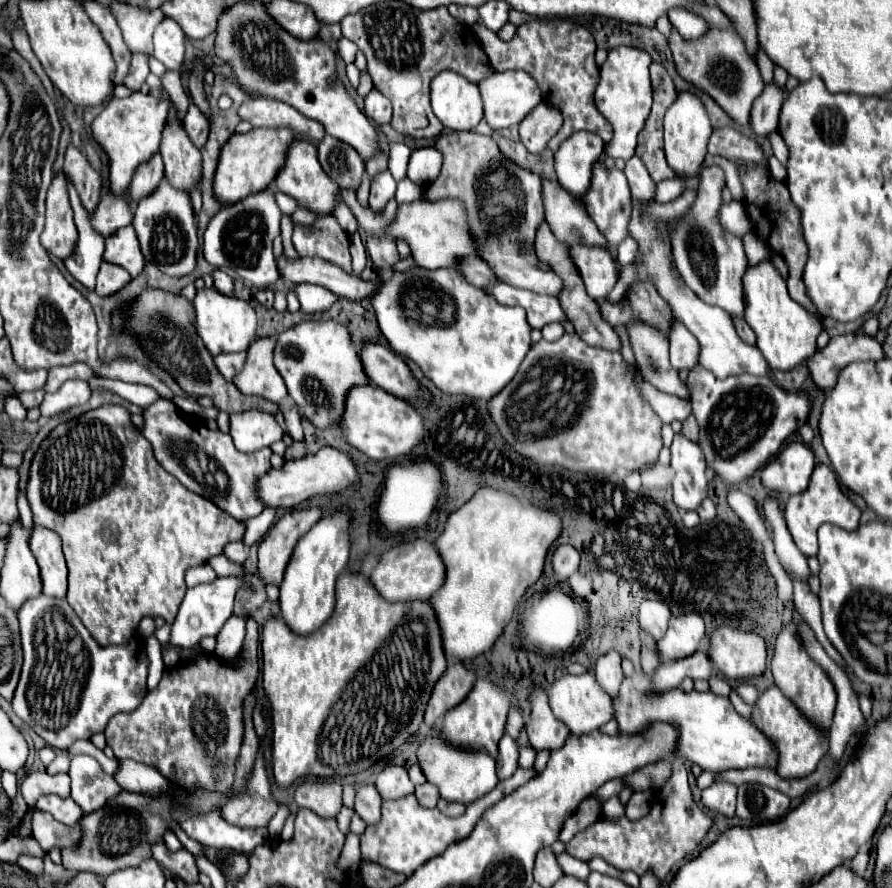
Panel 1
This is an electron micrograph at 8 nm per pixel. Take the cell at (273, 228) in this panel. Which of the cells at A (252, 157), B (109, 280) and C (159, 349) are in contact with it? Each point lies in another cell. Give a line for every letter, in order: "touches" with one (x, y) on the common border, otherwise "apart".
A: touches (248, 193)
B: apart
C: apart

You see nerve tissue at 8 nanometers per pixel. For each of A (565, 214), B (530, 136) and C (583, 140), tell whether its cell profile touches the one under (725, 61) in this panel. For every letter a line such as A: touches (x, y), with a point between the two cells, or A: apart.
A: apart
B: apart
C: apart

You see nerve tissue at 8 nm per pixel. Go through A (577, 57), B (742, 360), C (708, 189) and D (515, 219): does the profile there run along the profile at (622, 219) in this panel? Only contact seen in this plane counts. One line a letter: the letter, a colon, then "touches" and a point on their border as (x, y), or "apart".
A: apart
B: touches (630, 198)
C: apart
D: apart

